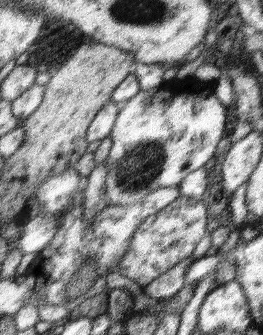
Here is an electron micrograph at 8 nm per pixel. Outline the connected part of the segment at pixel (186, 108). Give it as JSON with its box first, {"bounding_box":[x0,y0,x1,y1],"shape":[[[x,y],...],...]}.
{"bounding_box":[105,75,225,207],"shape":[[[194,75],[185,79],[169,79],[161,86],[140,90],[119,106],[113,128],[109,133],[112,147],[106,158],[108,168],[105,192],[110,204],[127,207],[158,188],[177,187],[190,172],[204,167],[215,156],[225,128],[225,106],[215,96],[218,81],[198,81]]]}

